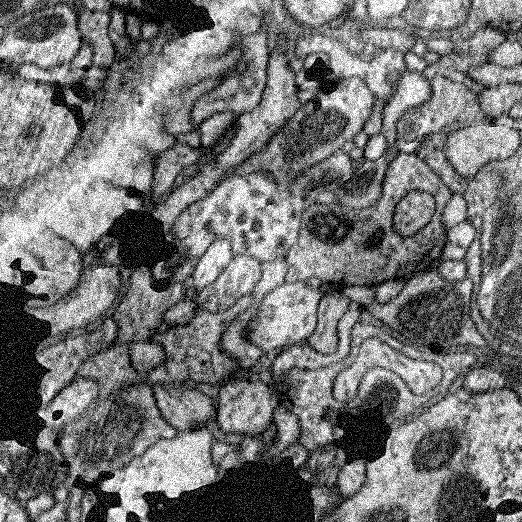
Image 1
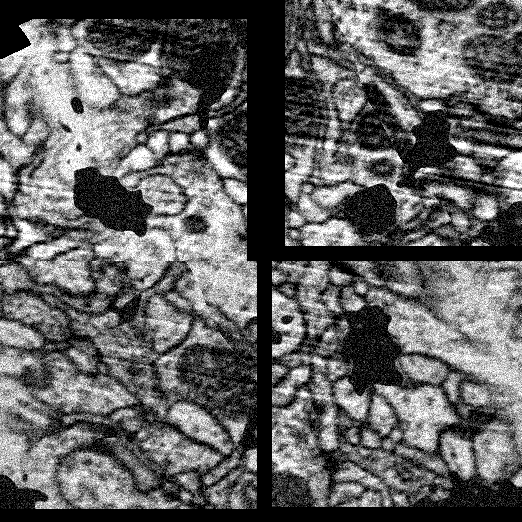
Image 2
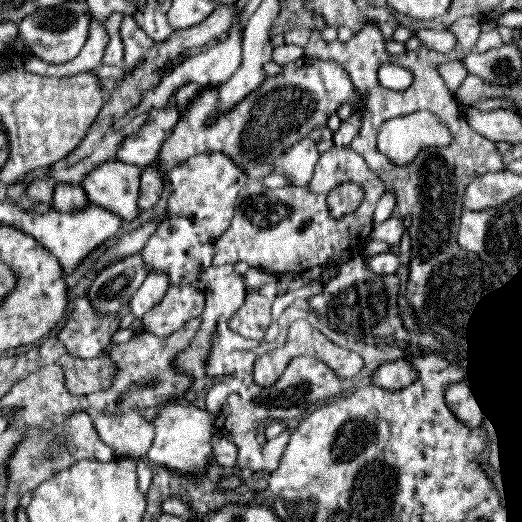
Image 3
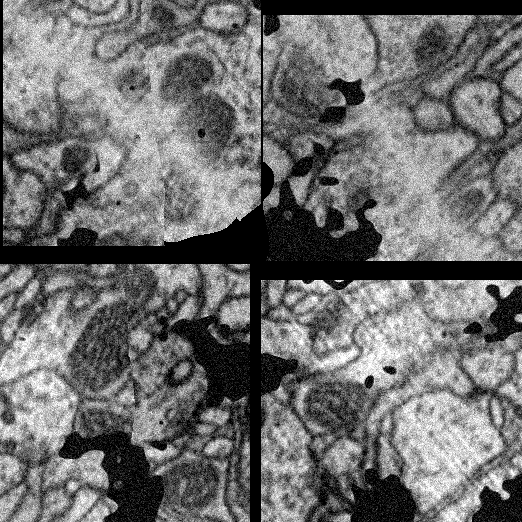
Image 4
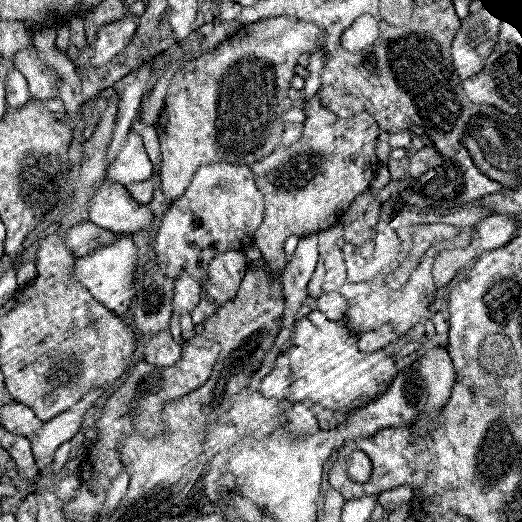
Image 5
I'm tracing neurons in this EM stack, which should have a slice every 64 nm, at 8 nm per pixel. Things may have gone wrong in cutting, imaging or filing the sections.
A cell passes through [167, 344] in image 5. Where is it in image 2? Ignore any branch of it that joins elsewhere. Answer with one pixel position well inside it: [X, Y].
[69, 389]

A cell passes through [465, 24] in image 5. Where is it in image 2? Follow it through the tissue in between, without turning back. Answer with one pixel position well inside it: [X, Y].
[93, 84]

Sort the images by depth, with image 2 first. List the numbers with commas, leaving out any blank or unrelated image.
2, 1, 3, 4, 5

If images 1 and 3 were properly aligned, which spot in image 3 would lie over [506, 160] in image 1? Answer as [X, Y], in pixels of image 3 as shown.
[440, 155]

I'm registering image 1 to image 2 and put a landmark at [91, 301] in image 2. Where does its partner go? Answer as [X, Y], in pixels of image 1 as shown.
[223, 339]

